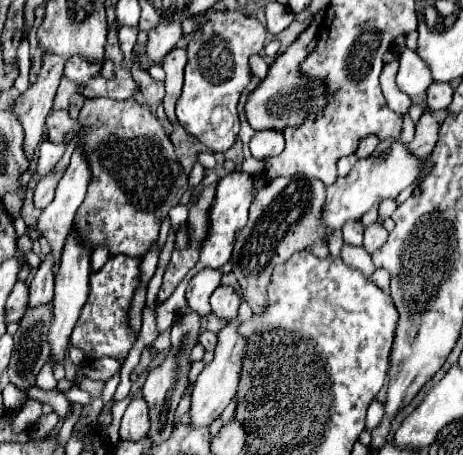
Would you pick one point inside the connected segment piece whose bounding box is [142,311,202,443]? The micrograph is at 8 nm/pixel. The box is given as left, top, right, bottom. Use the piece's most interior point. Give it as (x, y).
(165, 384)

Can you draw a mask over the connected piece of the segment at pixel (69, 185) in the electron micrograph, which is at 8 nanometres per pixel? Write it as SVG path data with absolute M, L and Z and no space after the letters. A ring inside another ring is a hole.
M76 147L74 153L72 153L68 171L64 173L64 177L62 177L60 183L58 183L54 201L42 211L42 215L40 215L40 219L38 219L38 225L36 225L38 231L40 231L40 235L44 235L44 237L50 241L52 253L54 253L54 257L56 257L54 271L58 269L58 263L60 263L60 251L62 251L62 247L64 247L66 235L72 231L72 223L74 223L76 209L82 205L82 201L84 201L84 197L86 197L86 191L88 191L88 185L90 185L90 165L88 165L86 153L82 153L82 147Z

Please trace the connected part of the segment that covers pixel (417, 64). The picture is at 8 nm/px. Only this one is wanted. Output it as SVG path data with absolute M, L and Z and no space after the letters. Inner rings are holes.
M406 49L400 55L400 71L396 83L406 95L420 95L430 87L432 73L428 71L428 65L420 61L420 55L416 51Z

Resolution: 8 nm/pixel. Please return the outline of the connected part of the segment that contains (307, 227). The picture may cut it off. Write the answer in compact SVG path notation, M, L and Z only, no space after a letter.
M294 175L272 179L252 201L250 217L246 227L238 233L234 251L232 251L232 271L240 283L242 295L246 301L268 301L268 285L272 269L292 253L306 249L324 235L320 223L320 209L324 203L326 185L320 179Z

